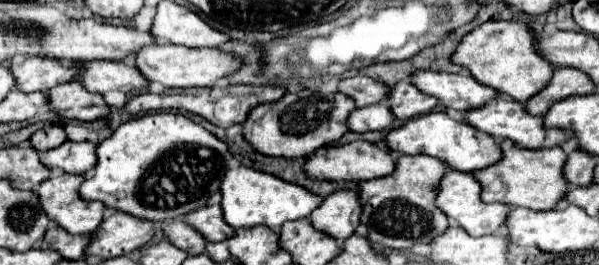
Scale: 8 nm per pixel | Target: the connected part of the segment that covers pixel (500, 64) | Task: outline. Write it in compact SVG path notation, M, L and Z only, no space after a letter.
M486 22L474 28L460 40L450 60L466 68L480 84L494 88L498 94L508 94L516 102L526 102L540 92L554 70L554 66L536 54L534 34L522 22Z

